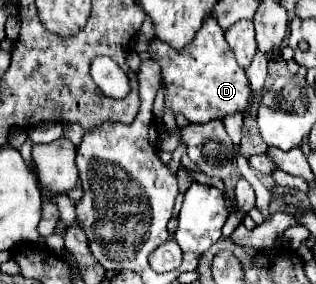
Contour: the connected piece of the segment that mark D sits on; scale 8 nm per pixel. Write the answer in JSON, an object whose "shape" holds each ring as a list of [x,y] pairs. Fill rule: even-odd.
{"shape":[[[214,16],[204,18],[204,26],[196,32],[196,38],[188,46],[184,46],[182,50],[174,50],[166,42],[154,38],[148,44],[148,56],[152,60],[156,60],[162,68],[162,80],[166,84],[166,106],[172,108],[176,114],[186,116],[186,120],[190,120],[190,122],[208,122],[212,118],[224,118],[228,114],[246,112],[250,108],[252,90],[250,90],[248,78],[244,74],[244,68],[238,66],[226,38],[224,38],[224,30],[218,26]]]}

